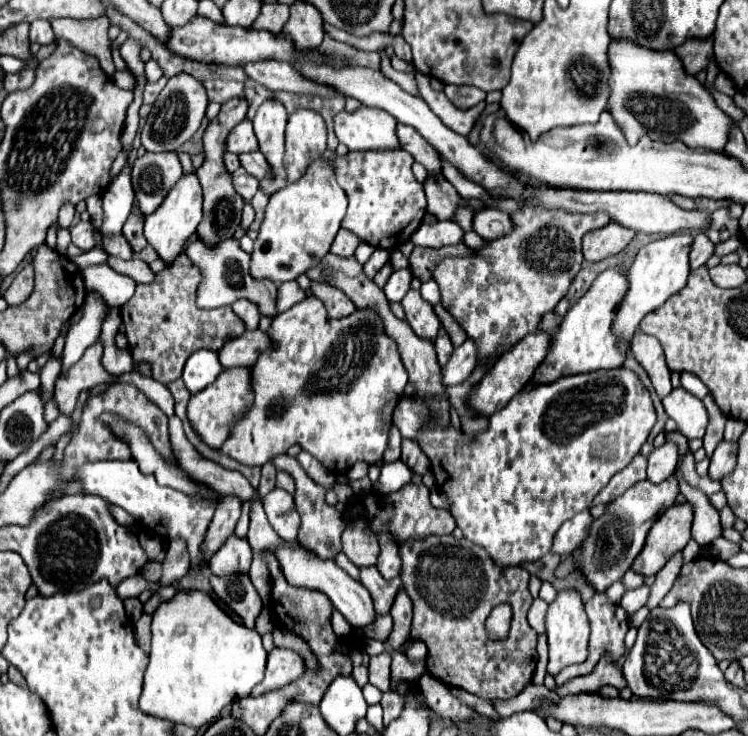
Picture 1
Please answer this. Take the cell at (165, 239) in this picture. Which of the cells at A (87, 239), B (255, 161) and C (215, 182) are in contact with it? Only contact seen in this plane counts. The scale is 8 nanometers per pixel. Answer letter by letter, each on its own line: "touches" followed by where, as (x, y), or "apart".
A: apart
B: apart
C: touches (202, 201)

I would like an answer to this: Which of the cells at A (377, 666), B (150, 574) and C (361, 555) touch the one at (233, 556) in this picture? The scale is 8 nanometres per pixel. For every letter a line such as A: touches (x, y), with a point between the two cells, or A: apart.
A: apart
B: apart
C: apart

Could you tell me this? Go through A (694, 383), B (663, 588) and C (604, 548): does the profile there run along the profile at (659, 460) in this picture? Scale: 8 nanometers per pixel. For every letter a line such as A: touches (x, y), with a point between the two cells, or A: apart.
A: apart
B: apart
C: touches (659, 483)

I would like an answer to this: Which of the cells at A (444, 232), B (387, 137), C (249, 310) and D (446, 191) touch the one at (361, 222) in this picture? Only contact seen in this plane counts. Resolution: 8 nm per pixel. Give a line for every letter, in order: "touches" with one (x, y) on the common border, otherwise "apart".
A: touches (415, 230)
B: touches (374, 148)
C: apart
D: touches (425, 197)

